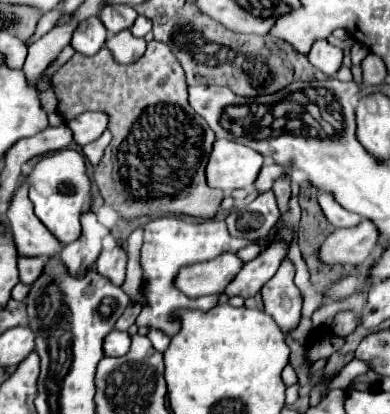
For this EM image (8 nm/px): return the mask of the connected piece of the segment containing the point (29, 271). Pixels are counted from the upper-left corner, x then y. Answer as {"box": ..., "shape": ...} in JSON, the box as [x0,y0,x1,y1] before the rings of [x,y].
{"box":[18,255,44,285],"shape":[[[18,255],[18,271],[20,271],[20,281],[26,285],[32,285],[36,277],[42,273],[44,267],[44,257],[24,257]]]}

